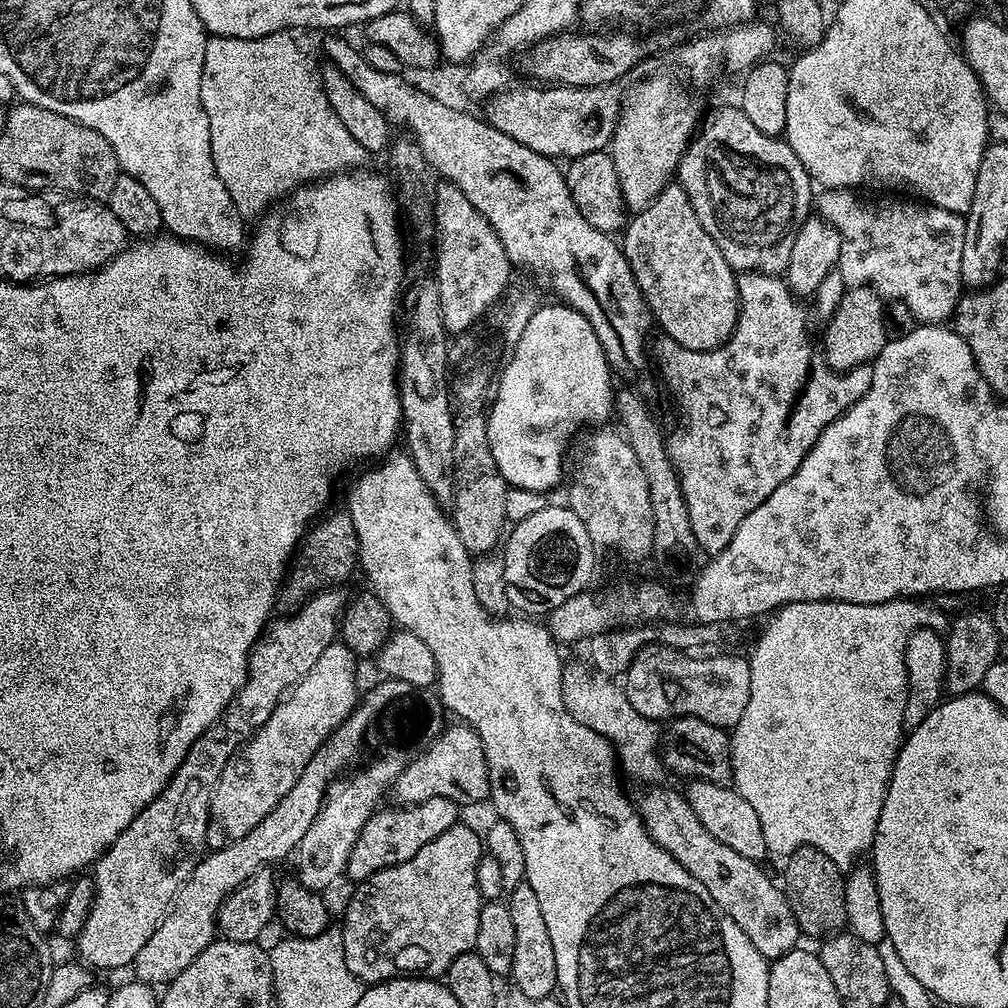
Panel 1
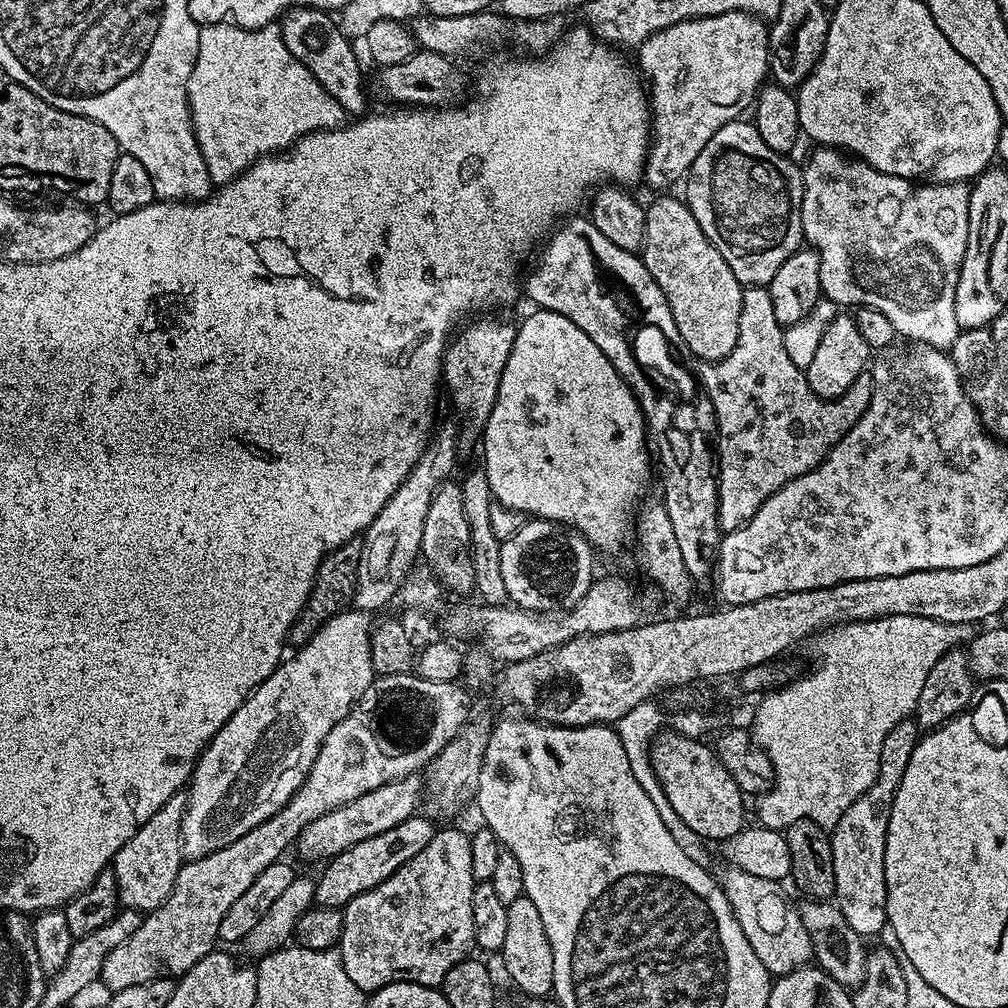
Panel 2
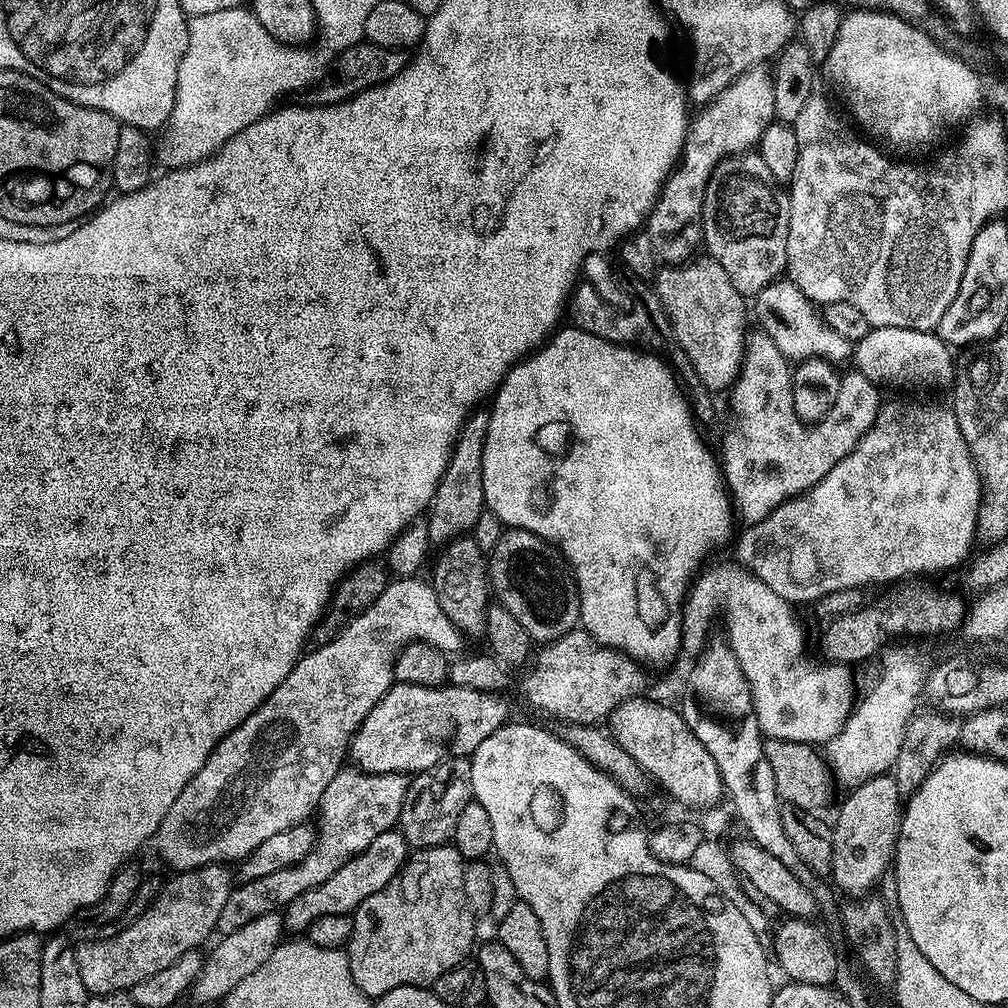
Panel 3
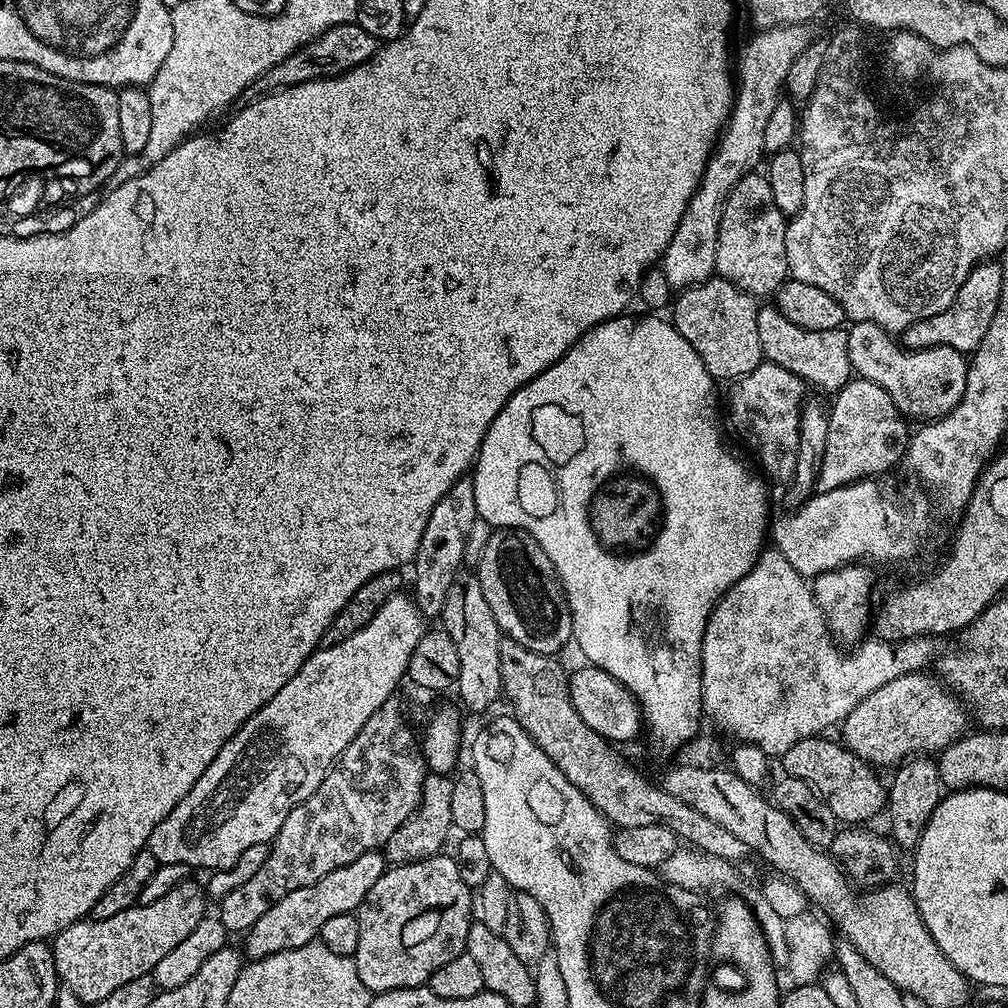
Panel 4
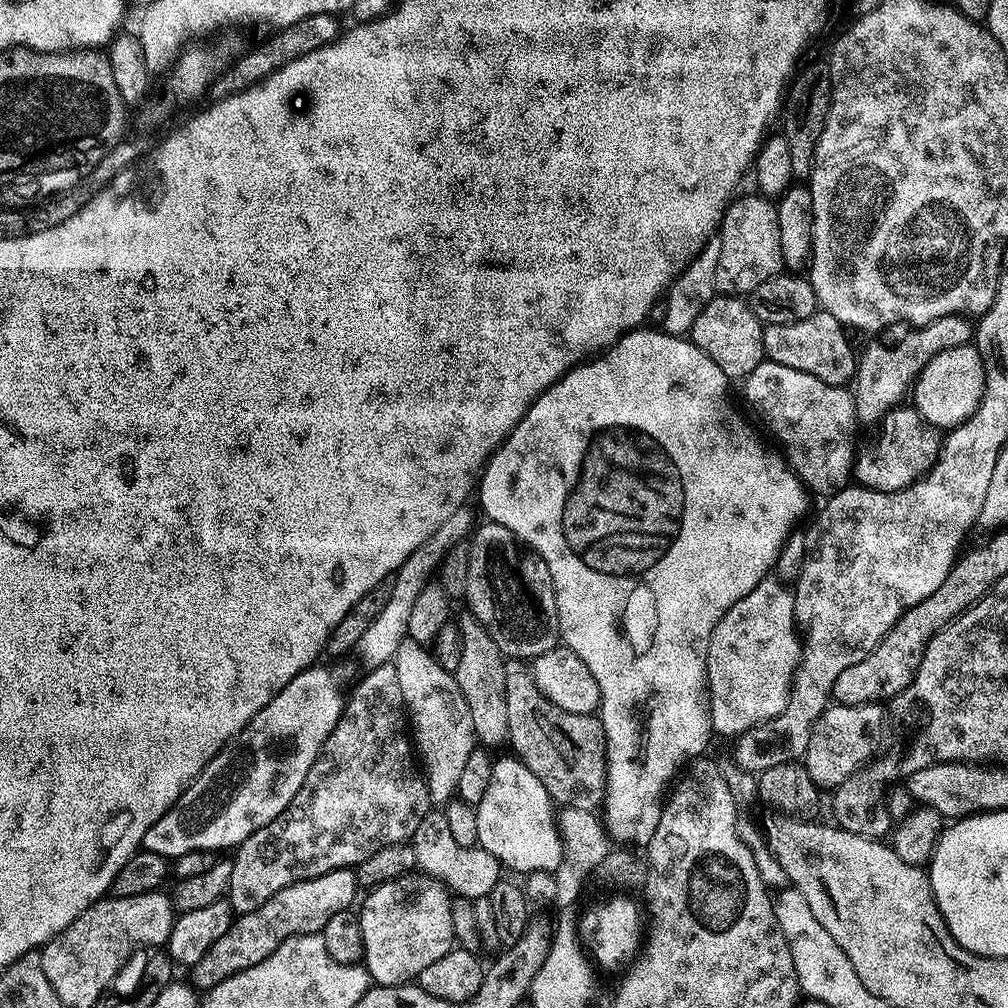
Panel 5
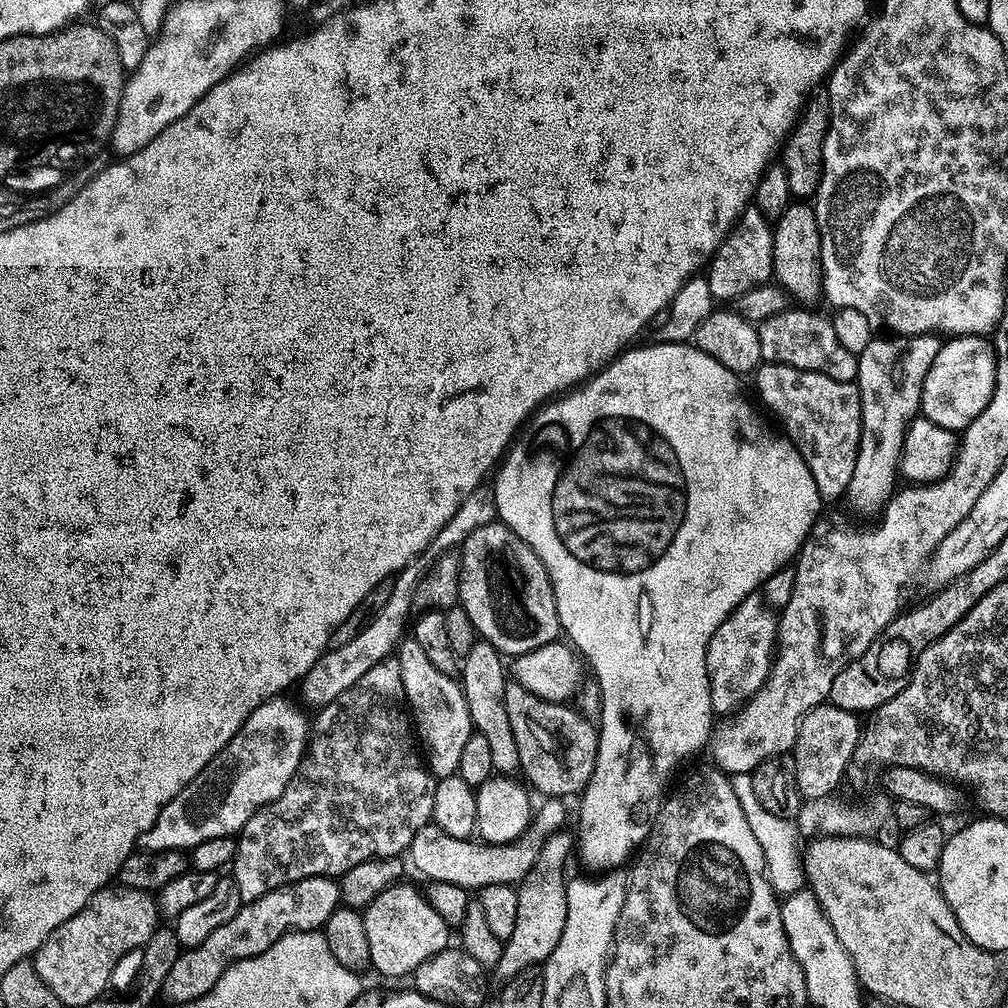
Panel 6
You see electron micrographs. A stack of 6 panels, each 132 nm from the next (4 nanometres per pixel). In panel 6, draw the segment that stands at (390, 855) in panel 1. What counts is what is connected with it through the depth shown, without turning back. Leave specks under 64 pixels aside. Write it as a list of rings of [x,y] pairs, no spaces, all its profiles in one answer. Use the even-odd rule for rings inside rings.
[[[311,876],[289,884],[286,888],[275,888],[257,900],[241,903],[238,914],[234,914],[230,922],[222,922],[222,926],[218,926],[218,930],[214,930],[206,942],[181,951],[174,966],[170,966],[170,974],[166,974],[163,999],[168,999],[176,1006],[183,1006],[186,1002],[202,998],[202,994],[214,990],[218,978],[222,978],[231,964],[270,950],[270,946],[274,946],[274,942],[281,940],[287,932],[323,929],[330,914],[334,914],[341,904],[340,885],[330,876]]]

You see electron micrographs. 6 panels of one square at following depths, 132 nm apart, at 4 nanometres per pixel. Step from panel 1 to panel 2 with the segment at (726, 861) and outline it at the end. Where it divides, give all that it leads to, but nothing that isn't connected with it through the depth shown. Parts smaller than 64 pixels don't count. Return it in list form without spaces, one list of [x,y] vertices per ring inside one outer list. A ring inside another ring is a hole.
[[[725,867],[724,873],[719,873],[718,879],[720,889],[726,894],[726,898],[732,907],[734,918],[738,918],[738,926],[742,926],[742,934],[746,934],[746,942],[750,942],[750,947],[754,949],[754,954],[758,954],[758,962],[766,966],[766,970],[773,977],[785,976],[796,968],[805,967],[813,959],[812,943],[810,934],[806,934],[806,926],[802,926],[802,918],[797,905],[791,904],[784,897],[784,892],[779,883],[767,881],[765,878],[758,878],[744,870],[735,867]]]

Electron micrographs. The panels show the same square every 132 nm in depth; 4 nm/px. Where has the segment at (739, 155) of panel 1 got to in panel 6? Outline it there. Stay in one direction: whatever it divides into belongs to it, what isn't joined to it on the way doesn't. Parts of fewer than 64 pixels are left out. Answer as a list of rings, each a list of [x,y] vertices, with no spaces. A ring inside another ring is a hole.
[[[749,206],[741,212],[740,219],[733,224],[727,238],[716,247],[712,259],[706,265],[706,277],[713,301],[734,302],[740,295],[767,285],[773,279],[773,231],[773,225],[755,206]]]

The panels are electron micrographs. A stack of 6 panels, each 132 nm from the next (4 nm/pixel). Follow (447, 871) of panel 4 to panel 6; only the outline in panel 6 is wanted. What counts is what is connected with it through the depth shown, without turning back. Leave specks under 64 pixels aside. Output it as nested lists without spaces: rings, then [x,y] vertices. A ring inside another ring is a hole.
[[[405,882],[392,884],[374,902],[370,902],[367,908],[363,909],[362,915],[366,926],[366,938],[370,941],[370,954],[372,955],[372,968],[380,971],[384,976],[408,976],[411,977],[422,962],[426,962],[432,956],[437,956],[439,952],[449,947],[448,932],[450,925],[444,921],[442,914],[430,906],[427,895],[416,888],[411,888]]]

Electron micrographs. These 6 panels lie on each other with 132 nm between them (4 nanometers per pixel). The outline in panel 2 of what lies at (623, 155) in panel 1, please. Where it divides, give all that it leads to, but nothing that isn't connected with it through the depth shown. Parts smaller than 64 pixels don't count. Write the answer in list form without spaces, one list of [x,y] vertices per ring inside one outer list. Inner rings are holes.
[[[727,12],[683,20],[666,30],[656,32],[640,44],[638,55],[639,71],[650,89],[652,113],[652,134],[642,180],[645,185],[648,183],[652,188],[660,188],[656,190],[668,190],[671,189],[668,188],[671,184],[679,185],[687,177],[694,158],[702,154],[702,146],[706,146],[706,142],[710,142],[710,138],[714,138],[722,126],[741,119],[745,115],[744,111],[753,107],[769,75],[768,28],[765,21],[748,12]]]

